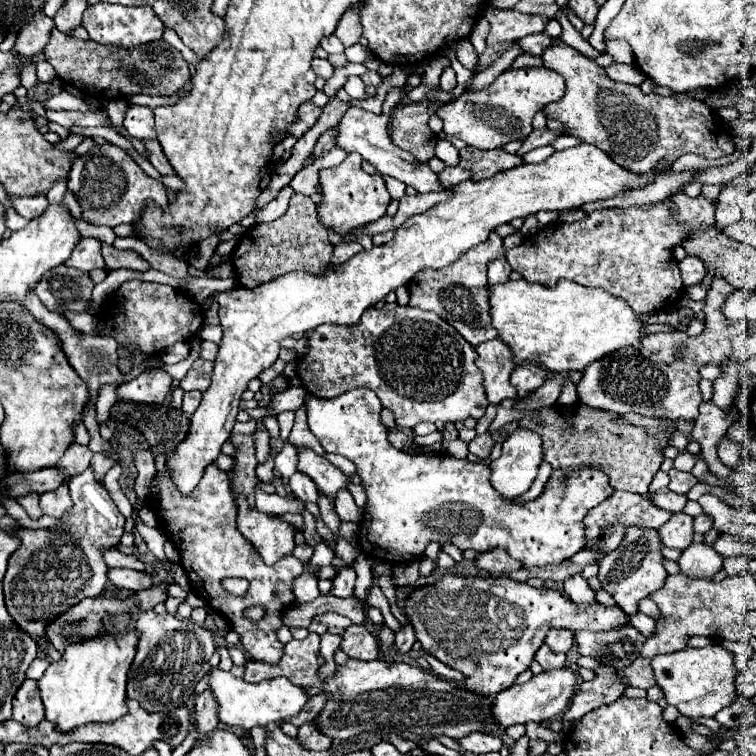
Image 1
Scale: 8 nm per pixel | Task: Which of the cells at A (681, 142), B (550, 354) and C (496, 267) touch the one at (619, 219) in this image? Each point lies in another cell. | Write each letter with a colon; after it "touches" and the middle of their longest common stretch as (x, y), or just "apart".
A: apart
B: touches (585, 286)
C: touches (508, 262)

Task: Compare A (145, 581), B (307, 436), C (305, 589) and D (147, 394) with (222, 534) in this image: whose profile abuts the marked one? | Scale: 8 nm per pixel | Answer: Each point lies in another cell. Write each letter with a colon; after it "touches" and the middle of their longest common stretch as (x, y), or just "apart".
A: apart
B: apart
C: touches (293, 587)
D: apart

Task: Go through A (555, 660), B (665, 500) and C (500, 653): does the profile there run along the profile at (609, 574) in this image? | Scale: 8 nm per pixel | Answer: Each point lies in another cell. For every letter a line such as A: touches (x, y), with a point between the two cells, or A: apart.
A: apart
B: apart
C: touches (622, 610)

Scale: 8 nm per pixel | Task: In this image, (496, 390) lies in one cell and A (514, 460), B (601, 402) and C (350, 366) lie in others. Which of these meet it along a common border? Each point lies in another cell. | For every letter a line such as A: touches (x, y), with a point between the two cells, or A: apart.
A: apart
B: apart
C: touches (481, 374)

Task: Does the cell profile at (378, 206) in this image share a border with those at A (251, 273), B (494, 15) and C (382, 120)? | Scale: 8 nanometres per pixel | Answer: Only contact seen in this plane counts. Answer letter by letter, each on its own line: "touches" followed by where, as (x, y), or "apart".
A: touches (320, 220)
B: apart
C: touches (356, 153)

